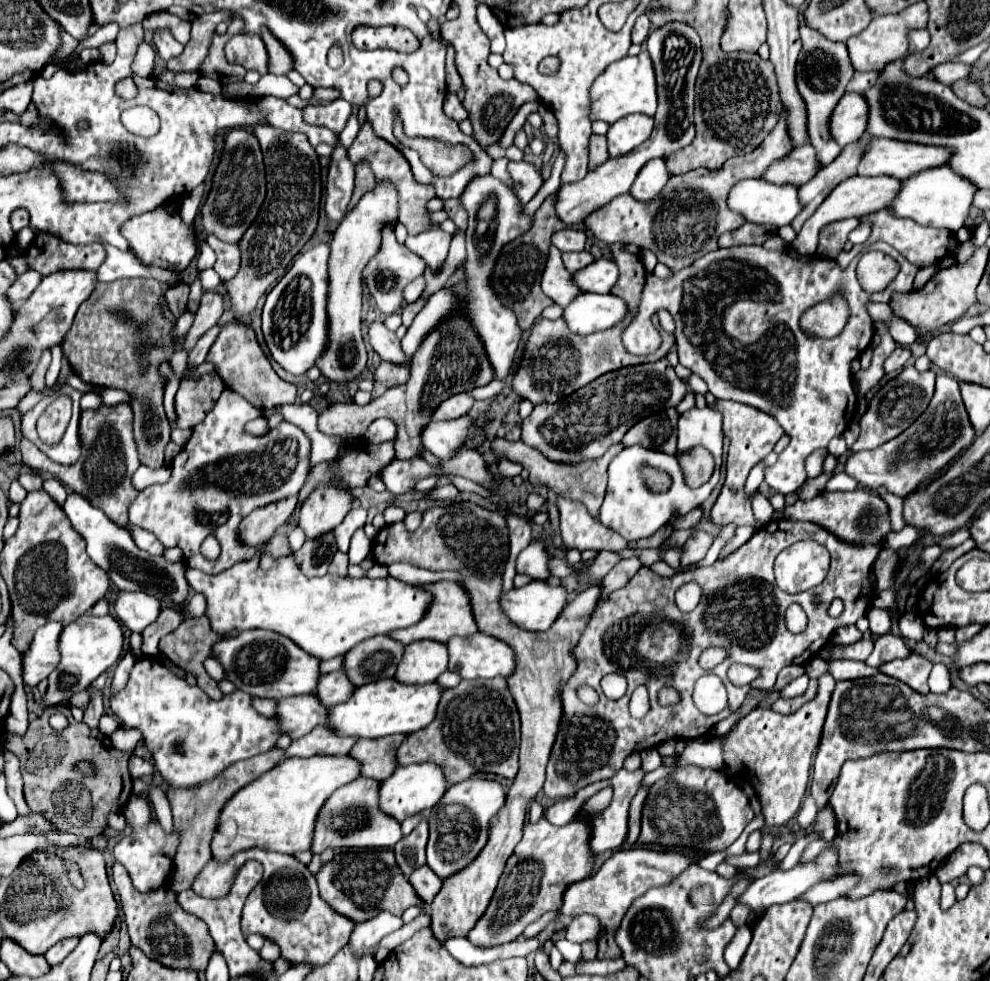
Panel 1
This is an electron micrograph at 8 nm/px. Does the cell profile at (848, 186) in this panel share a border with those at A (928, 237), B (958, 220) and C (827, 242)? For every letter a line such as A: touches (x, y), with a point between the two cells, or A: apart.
A: touches (873, 212)
B: touches (894, 195)
C: touches (829, 224)

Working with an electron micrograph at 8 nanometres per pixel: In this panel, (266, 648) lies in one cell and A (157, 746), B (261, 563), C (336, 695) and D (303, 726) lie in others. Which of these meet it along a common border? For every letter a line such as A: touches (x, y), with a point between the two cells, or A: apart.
A: touches (244, 692)
B: touches (285, 637)
C: touches (316, 683)
D: touches (295, 696)

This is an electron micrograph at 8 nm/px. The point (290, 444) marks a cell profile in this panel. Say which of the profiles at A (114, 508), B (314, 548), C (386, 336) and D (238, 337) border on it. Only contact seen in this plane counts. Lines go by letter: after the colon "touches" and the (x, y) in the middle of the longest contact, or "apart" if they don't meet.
A: touches (128, 505)
B: apart
C: apart
D: touches (245, 398)

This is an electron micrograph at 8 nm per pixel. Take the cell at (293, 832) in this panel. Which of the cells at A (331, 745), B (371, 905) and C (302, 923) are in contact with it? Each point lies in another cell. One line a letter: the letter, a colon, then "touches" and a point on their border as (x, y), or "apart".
A: touches (316, 755)
B: apart
C: touches (253, 848)

